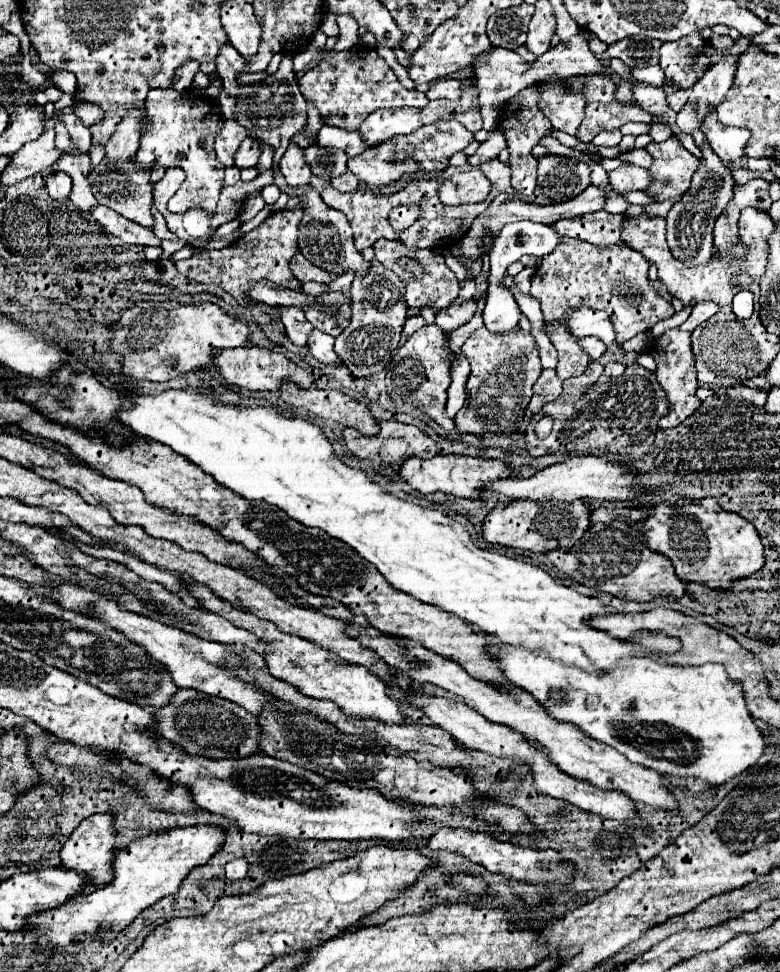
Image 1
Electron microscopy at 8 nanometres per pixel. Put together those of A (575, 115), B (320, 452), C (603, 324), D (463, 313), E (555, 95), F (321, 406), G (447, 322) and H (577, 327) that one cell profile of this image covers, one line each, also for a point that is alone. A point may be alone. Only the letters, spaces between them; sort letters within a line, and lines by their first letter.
A E
B
C H
D G
F

